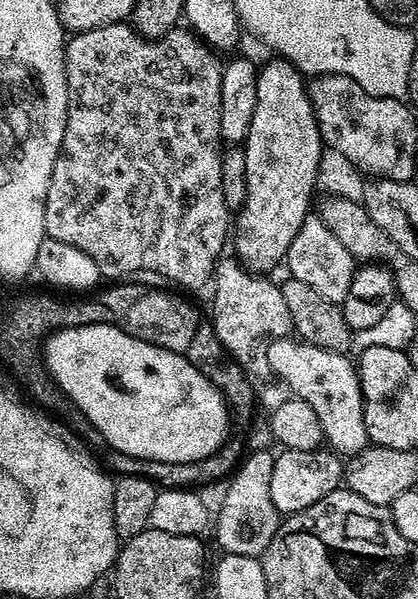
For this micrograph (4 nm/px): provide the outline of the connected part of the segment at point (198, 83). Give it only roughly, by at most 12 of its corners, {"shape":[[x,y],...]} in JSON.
{"shape":[[65,43],[48,239],[195,291],[229,243],[224,64]]}

